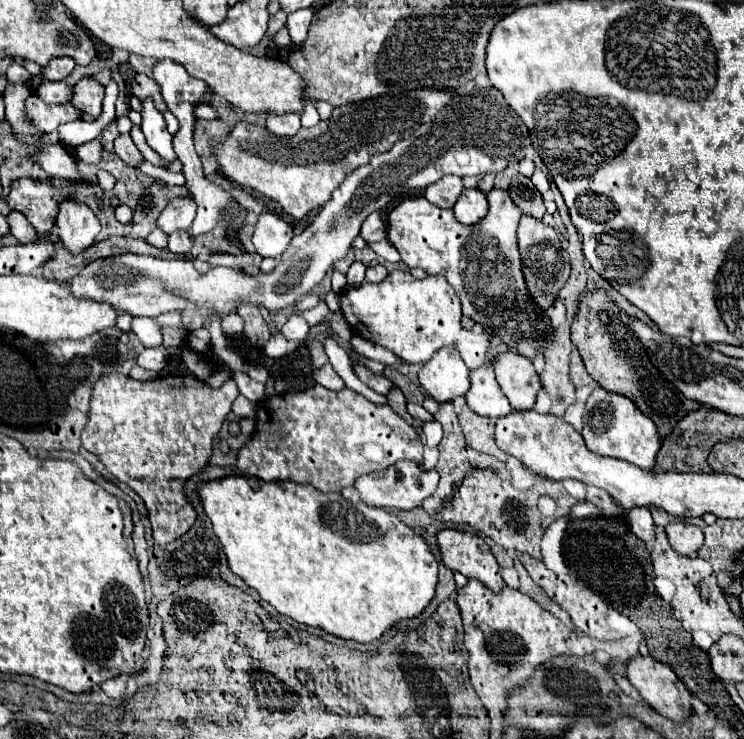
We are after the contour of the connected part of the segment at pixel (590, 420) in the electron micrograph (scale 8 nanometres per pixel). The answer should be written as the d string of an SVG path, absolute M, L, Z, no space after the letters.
M595 388L589 396L585 404L581 436L591 452L627 460L641 470L651 470L655 466L655 458L661 448L661 438L655 422L649 416L643 416L631 398L619 396L617 392L605 392L605 388Z

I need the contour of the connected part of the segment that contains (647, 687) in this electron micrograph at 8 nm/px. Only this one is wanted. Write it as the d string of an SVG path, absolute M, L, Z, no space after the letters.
M637 654L637 656L629 658L625 674L627 674L627 680L637 688L637 692L641 694L641 698L651 708L655 708L661 716L665 716L669 720L675 720L675 722L685 720L689 716L689 712L691 712L691 704L689 704L691 692L683 686L683 682L675 676L675 672L667 664L655 660L649 654Z

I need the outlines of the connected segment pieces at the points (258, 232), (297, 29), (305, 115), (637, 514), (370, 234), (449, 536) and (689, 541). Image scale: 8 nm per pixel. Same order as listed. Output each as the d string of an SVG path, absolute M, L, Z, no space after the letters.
M269 210L259 214L253 232L253 244L261 256L279 258L287 250L291 238L293 238L293 228L285 220L281 220Z
M303 8L303 10L297 10L297 12L289 14L287 28L289 28L293 44L301 44L307 38L307 30L309 30L311 18L313 18L313 10L311 8Z
M307 104L307 108L303 108L301 112L301 124L307 128L307 126L315 126L319 122L319 114L315 110L315 104Z
M635 508L625 516L625 522L629 526L629 530L641 538L645 544L653 542L653 518L649 508Z
M373 212L365 220L365 226L361 228L361 236L363 236L363 240L367 244L373 244L373 242L379 242L379 240L385 240L387 238L387 230L385 230L385 224L381 222L379 212Z
M445 528L437 532L437 546L441 552L441 562L453 572L461 572L467 578L477 578L495 592L505 586L491 548L481 536Z
M671 522L665 526L665 532L671 548L681 556L695 554L703 546L703 532L699 526L687 522Z

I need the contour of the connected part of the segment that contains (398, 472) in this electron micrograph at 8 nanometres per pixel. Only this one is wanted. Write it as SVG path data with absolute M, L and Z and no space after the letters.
M399 460L391 468L383 472L365 474L359 480L355 480L355 488L359 490L359 496L369 506L379 508L397 508L397 510L413 510L417 508L425 498L429 498L439 482L437 470L425 470L421 464L415 464L411 460Z

